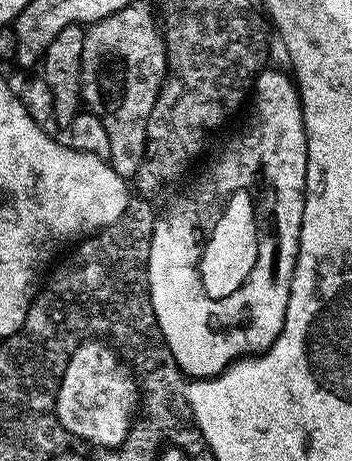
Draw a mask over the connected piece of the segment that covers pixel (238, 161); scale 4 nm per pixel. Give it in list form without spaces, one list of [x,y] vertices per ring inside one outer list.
[[[263,69],[255,76],[253,97],[255,104],[251,107],[251,120],[240,135],[235,135],[227,143],[227,148],[196,177],[180,195],[175,195],[167,203],[167,208],[156,218],[149,261],[147,262],[149,289],[155,291],[155,316],[163,334],[163,341],[176,359],[184,376],[191,379],[213,379],[226,371],[232,363],[253,355],[268,351],[283,331],[285,309],[289,305],[291,278],[295,276],[295,262],[299,252],[299,234],[301,233],[301,217],[305,209],[305,193],[307,192],[307,134],[303,120],[303,106],[299,100],[299,88],[295,80],[286,70],[269,71]]]

